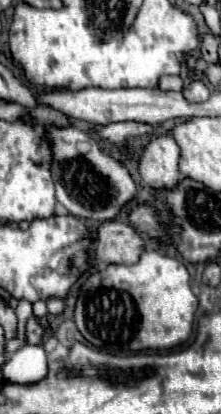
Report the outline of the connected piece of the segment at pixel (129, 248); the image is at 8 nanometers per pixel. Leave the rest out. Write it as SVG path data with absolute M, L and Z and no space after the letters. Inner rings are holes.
M105 221L95 231L95 259L99 263L135 263L147 245L127 223Z

